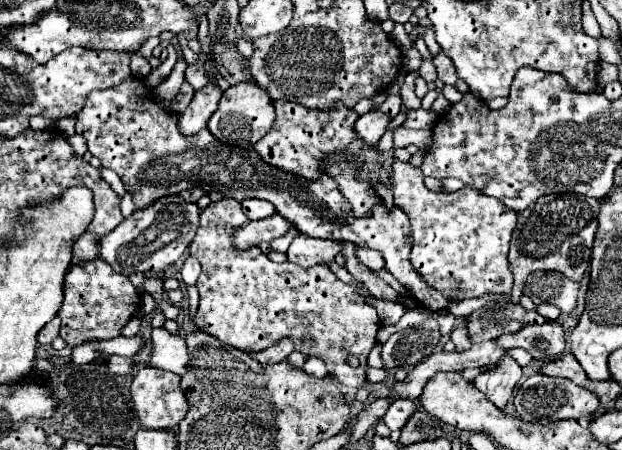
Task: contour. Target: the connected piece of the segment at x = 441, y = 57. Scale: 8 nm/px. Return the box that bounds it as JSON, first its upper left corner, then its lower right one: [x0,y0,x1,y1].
[433,52,469,92]

